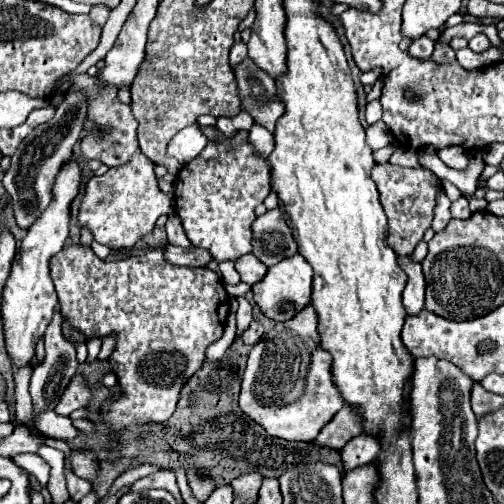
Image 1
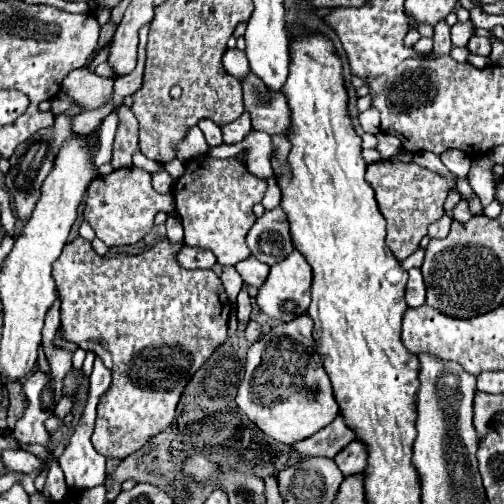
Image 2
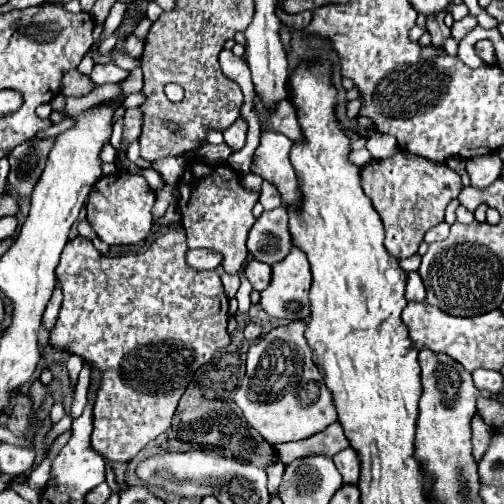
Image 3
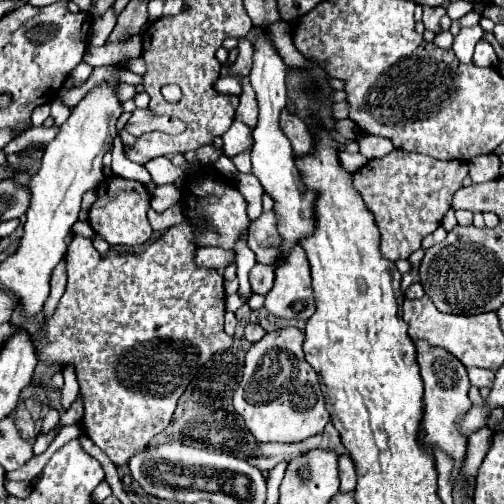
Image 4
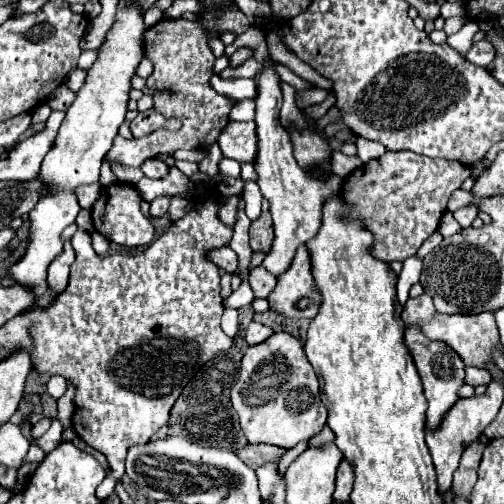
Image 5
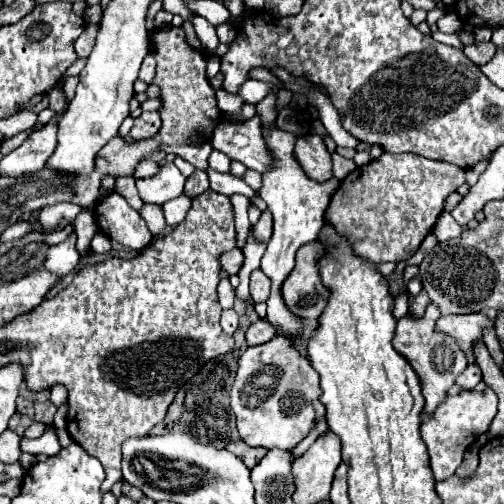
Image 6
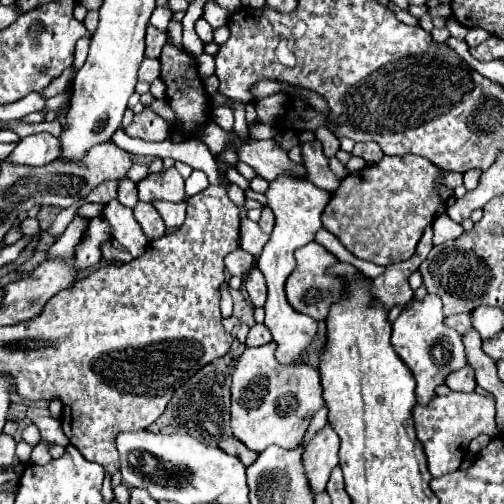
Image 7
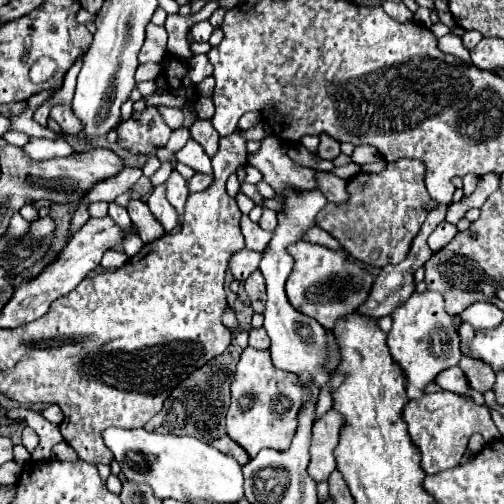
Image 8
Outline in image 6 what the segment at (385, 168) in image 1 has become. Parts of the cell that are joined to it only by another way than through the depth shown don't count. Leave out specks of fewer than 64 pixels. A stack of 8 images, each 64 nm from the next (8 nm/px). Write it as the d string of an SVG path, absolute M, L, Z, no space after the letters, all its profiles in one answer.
M382 154L378 160L372 160L370 164L356 168L340 182L326 210L326 220L342 238L350 242L356 256L364 256L364 260L374 264L402 262L408 260L420 248L424 236L432 230L440 212L444 210L448 194L456 192L456 188L466 182L464 174L466 172L462 168L438 160L428 160L416 154Z

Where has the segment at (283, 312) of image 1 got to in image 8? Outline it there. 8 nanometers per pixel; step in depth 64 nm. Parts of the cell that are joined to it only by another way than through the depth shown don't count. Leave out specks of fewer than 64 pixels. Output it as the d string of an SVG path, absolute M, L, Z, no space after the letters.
M296 242L288 246L288 254L294 258L294 268L286 280L286 296L298 312L316 318L326 330L334 330L340 318L352 314L368 300L376 278L360 264L350 262L346 250L330 250L320 244Z

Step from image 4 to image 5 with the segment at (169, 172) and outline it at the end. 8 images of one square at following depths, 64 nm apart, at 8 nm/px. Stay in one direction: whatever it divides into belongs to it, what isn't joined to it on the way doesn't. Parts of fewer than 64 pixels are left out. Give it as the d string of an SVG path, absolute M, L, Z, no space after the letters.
M152 158L152 160L146 160L146 162L140 166L140 170L142 170L144 176L148 176L148 178L158 178L158 176L164 176L164 172L168 172L168 166L166 166L162 160Z

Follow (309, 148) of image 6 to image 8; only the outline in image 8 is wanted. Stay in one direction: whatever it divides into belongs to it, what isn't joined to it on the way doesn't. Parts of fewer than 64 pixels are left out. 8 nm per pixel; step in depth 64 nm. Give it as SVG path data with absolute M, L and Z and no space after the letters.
M316 172L316 176L320 176L318 190L328 198L328 202L334 202L334 204L346 204L348 202L346 180L336 178L330 172Z

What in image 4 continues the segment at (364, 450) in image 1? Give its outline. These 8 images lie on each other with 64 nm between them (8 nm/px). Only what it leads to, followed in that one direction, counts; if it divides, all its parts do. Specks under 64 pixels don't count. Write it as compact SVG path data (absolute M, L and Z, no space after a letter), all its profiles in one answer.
M346 454L340 456L338 470L340 470L340 492L352 492L356 488L356 470L350 456Z

